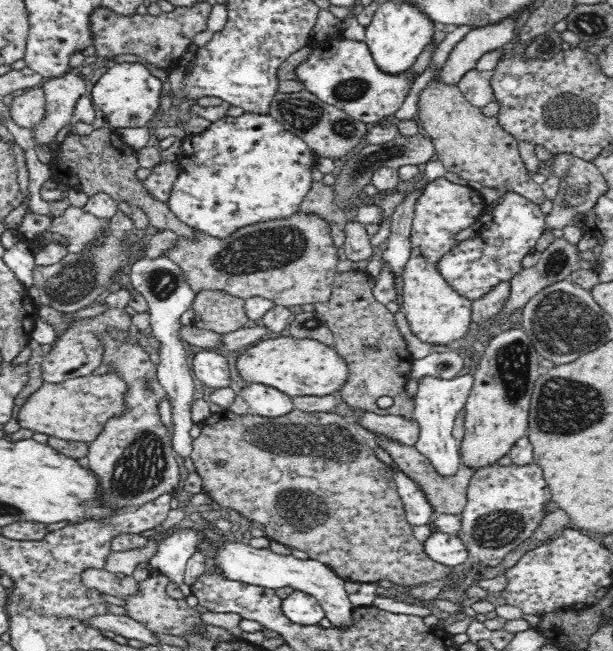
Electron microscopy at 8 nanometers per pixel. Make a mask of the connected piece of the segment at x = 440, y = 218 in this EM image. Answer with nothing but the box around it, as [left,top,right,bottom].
[401,177,485,346]

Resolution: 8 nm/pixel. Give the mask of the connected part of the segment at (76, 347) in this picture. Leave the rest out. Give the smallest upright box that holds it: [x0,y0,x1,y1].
[41,307,134,384]

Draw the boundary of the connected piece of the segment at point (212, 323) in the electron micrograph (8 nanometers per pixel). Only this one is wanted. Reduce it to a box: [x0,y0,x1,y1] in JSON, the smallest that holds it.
[192,290,250,335]

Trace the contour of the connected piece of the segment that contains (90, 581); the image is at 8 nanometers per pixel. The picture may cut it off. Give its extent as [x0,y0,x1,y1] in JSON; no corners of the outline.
[82,568,140,599]

